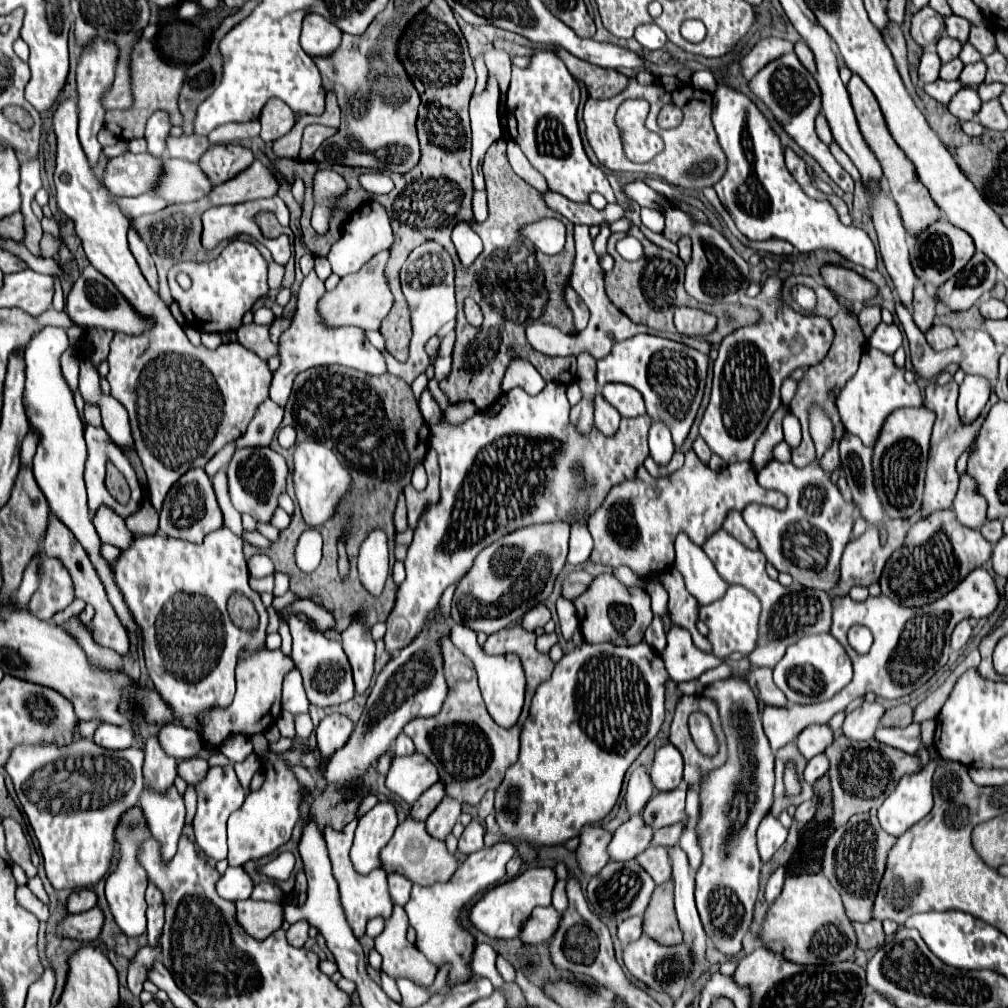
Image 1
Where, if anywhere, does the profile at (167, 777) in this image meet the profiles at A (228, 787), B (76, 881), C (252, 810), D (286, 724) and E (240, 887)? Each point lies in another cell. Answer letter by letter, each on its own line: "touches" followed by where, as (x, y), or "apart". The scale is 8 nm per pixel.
A: apart
B: touches (142, 769)
C: apart
D: apart
E: apart

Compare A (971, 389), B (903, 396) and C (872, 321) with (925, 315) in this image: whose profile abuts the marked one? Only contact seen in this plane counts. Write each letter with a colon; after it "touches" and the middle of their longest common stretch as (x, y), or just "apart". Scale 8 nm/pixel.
A: apart
B: apart
C: apart

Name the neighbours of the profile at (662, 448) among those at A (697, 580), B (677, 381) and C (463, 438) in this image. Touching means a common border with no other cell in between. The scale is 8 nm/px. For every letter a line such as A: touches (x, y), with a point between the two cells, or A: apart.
A: apart
B: touches (669, 431)
C: touches (647, 439)

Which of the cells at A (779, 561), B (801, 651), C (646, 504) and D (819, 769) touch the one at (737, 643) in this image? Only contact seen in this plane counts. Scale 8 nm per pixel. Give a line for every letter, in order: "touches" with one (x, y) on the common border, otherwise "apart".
A: apart
B: apart
C: apart
D: apart

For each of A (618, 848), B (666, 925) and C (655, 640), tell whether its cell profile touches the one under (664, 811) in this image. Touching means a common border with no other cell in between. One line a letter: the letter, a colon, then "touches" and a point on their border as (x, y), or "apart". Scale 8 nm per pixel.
A: touches (646, 823)
B: apart
C: apart

